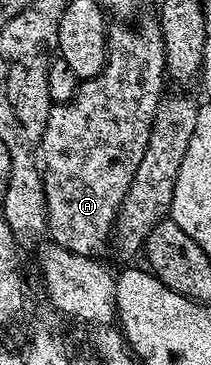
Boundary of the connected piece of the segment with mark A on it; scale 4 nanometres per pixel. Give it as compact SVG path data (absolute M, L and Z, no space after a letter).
M155 19L144 20L137 28L131 28L128 22L116 22L108 30L108 57L104 63L104 69L94 80L83 81L77 87L75 94L66 101L56 102L51 105L49 117L46 118L45 132L42 134L39 155L42 157L42 173L45 190L45 206L47 208L47 239L53 245L66 249L74 255L99 257L99 252L109 247L112 227L116 220L116 214L123 198L130 190L130 184L134 179L138 164L146 151L147 139L150 138L151 124L154 122L155 111L158 110L159 102L165 95L166 73L164 71L164 43L160 33L160 25Z

